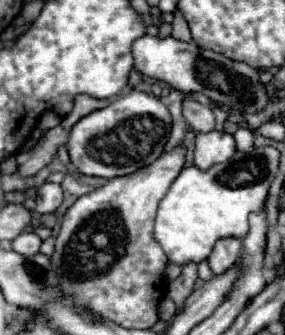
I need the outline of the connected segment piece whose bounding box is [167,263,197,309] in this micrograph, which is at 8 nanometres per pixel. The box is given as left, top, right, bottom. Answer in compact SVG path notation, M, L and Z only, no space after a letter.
M187 263L187 265L183 265L181 275L175 281L169 283L167 297L175 301L177 309L181 309L183 303L185 303L185 299L191 295L195 281L197 281L197 265L195 263Z

